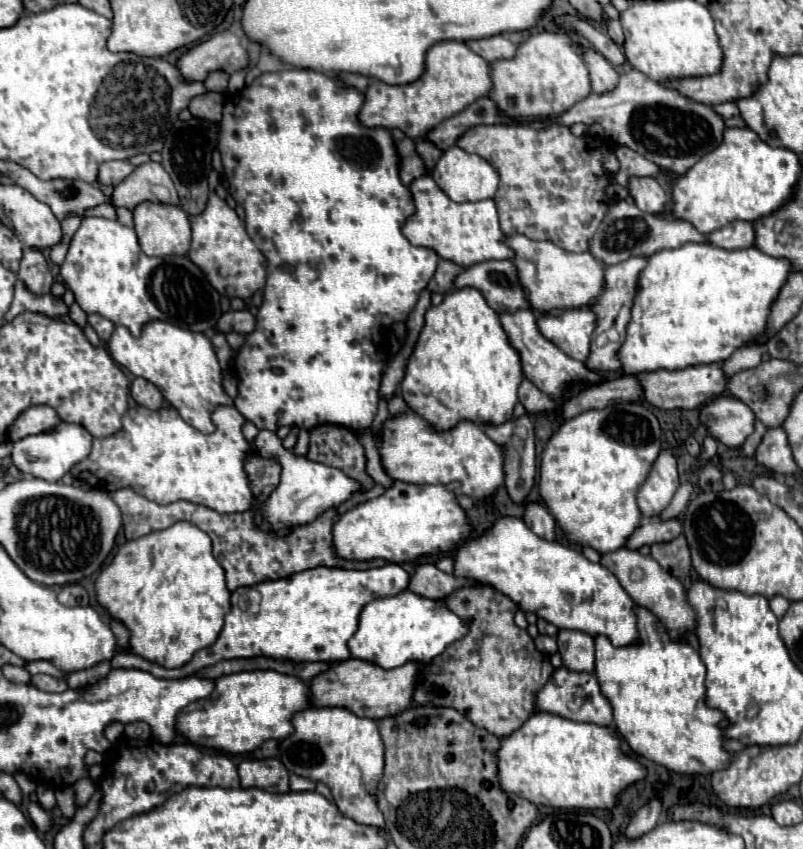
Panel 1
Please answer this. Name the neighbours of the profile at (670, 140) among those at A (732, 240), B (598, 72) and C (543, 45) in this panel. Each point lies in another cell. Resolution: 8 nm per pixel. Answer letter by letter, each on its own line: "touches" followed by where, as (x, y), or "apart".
A: apart
B: touches (610, 89)
C: touches (571, 106)

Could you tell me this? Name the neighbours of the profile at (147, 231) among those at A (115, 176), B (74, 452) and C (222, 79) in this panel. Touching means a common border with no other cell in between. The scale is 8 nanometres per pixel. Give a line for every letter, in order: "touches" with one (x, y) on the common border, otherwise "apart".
A: apart
B: apart
C: apart

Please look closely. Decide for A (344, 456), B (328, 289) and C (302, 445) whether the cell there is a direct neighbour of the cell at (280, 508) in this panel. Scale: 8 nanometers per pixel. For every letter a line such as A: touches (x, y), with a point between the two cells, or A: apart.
A: touches (337, 468)
B: touches (269, 430)
C: touches (297, 454)

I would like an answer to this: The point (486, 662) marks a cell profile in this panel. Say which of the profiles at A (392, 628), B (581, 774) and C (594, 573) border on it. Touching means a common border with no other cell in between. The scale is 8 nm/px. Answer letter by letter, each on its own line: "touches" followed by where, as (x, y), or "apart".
A: touches (454, 641)
B: touches (519, 726)
C: touches (500, 592)

